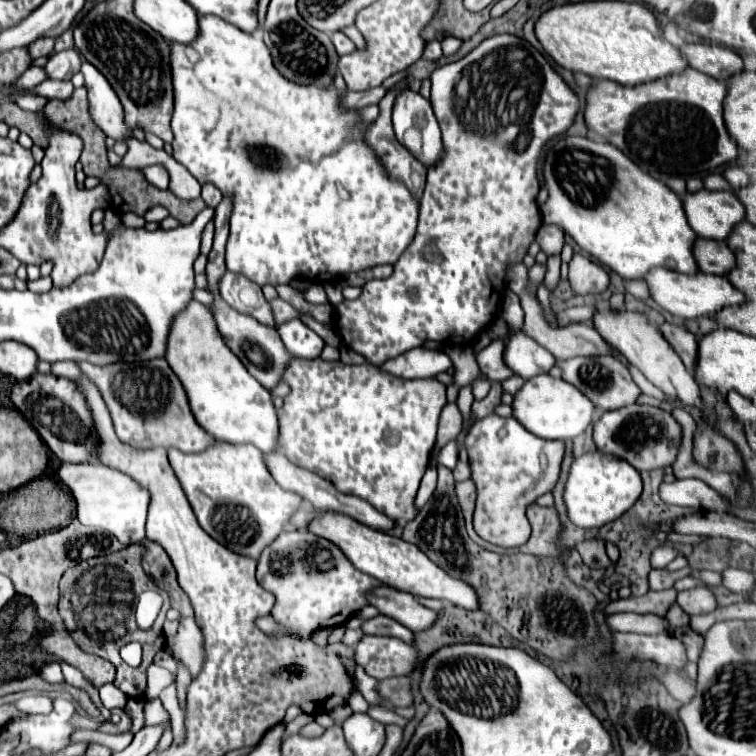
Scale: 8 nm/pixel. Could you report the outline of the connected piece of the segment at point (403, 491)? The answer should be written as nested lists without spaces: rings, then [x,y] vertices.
[[[294,359],[290,363],[290,367],[286,369],[286,375],[284,375],[284,381],[290,383],[292,391],[290,395],[284,399],[284,405],[282,405],[282,417],[280,417],[280,411],[278,411],[278,421],[280,421],[280,449],[282,453],[298,467],[302,469],[308,469],[308,471],[314,471],[316,475],[328,479],[338,491],[342,493],[348,493],[348,495],[356,495],[356,497],[362,497],[364,501],[368,501],[374,509],[382,511],[384,515],[388,515],[390,519],[398,521],[398,519],[414,519],[416,515],[416,509],[414,509],[414,497],[416,497],[416,491],[418,491],[418,485],[420,485],[420,479],[424,475],[424,461],[426,461],[426,467],[428,467],[428,461],[430,461],[430,451],[436,443],[436,429],[438,429],[438,419],[440,419],[440,411],[446,403],[446,387],[436,381],[436,379],[398,379],[390,373],[382,373],[378,367],[374,367],[372,363],[364,363],[364,365],[344,365],[340,361],[308,361],[308,359]]]

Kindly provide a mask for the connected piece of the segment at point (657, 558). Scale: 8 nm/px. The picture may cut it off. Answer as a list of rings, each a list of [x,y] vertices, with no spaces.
[[[662,543],[662,545],[658,545],[658,547],[652,551],[650,563],[652,563],[654,569],[662,569],[662,567],[666,567],[670,561],[674,561],[676,557],[680,557],[680,551],[674,549],[674,545],[670,545],[670,543]]]

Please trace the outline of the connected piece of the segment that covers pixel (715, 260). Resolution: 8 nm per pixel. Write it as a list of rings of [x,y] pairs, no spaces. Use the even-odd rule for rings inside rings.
[[[700,237],[694,243],[694,257],[696,257],[698,269],[710,275],[726,277],[736,267],[736,257],[730,251],[726,241],[718,243],[718,241]]]

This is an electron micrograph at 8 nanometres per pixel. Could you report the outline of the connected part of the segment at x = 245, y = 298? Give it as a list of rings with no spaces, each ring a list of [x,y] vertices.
[[[226,271],[222,275],[220,295],[236,311],[240,311],[244,315],[252,315],[256,321],[260,321],[268,327],[274,327],[270,305],[264,299],[262,289],[254,281],[246,279],[244,275],[238,275],[234,271]]]

